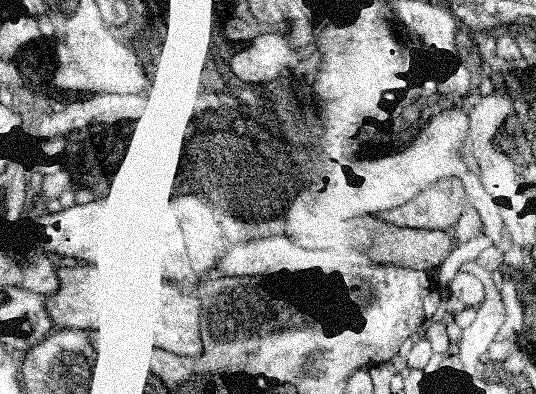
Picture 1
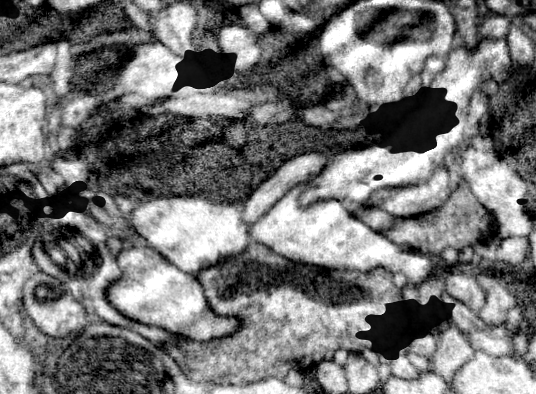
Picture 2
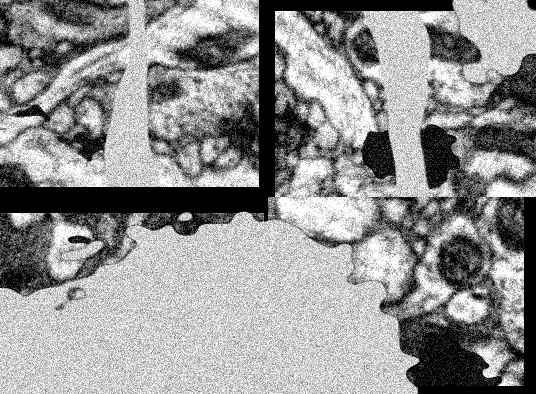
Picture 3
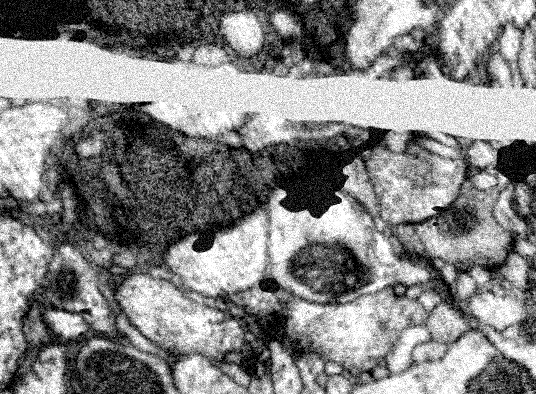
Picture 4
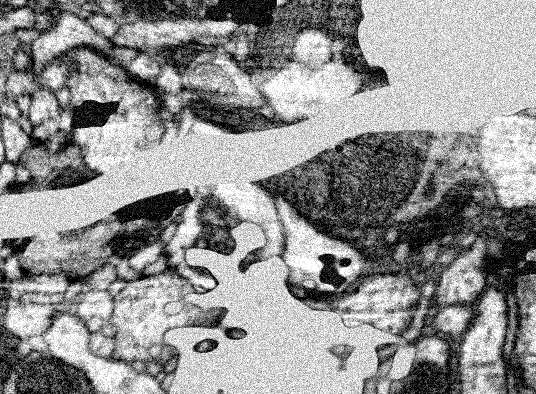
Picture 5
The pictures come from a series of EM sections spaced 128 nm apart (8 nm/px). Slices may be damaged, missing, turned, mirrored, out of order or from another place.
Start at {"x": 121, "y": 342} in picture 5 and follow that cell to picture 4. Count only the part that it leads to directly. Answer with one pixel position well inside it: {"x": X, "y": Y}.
{"x": 359, "y": 331}

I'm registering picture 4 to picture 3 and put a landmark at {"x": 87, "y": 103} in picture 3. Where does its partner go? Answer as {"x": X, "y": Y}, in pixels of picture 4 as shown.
{"x": 416, "y": 325}

